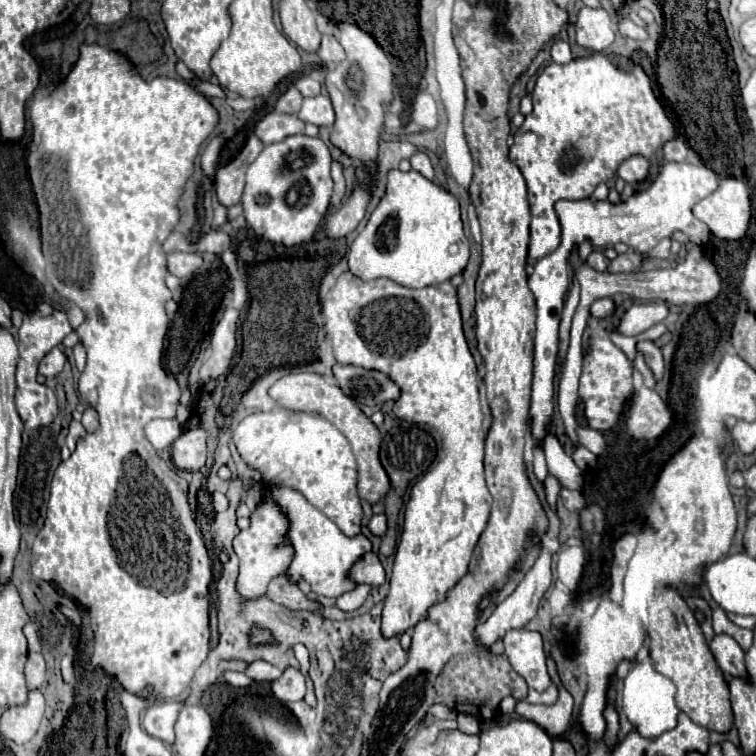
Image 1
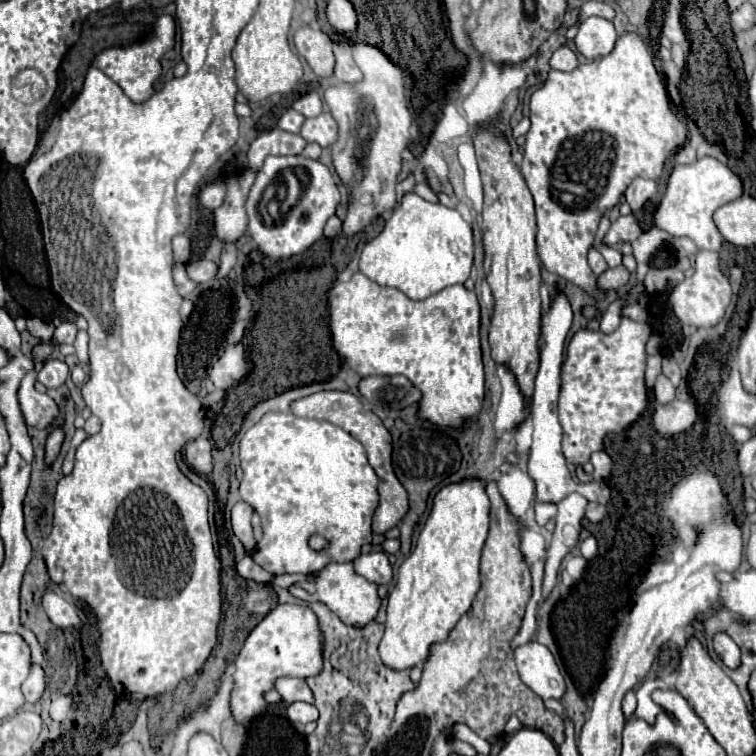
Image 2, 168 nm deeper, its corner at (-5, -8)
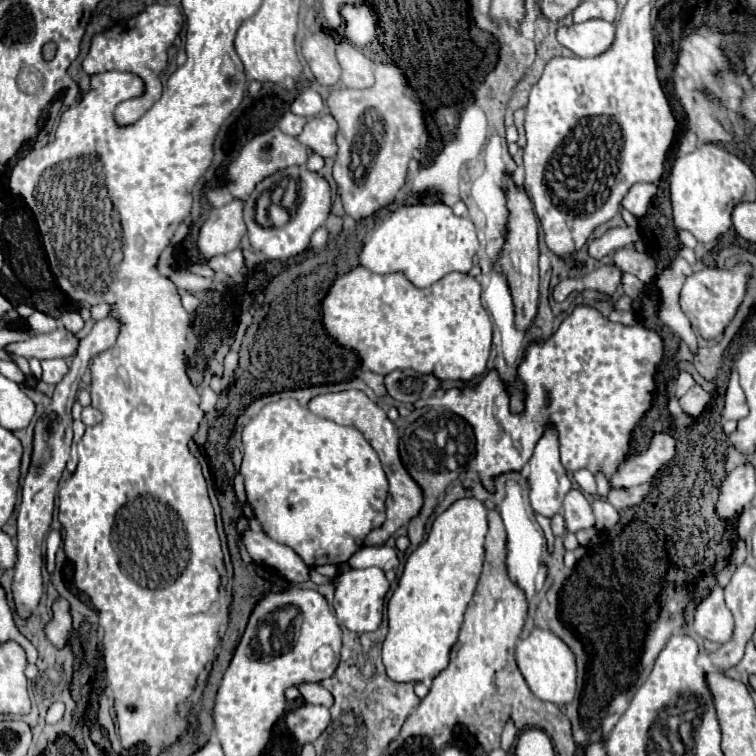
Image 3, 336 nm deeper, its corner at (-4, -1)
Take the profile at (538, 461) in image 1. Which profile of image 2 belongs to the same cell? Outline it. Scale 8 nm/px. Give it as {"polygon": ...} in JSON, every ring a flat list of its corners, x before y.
{"polygon":[[535,503,535,519,539,525,545,525,551,517,555,517,557,505,555,503]]}

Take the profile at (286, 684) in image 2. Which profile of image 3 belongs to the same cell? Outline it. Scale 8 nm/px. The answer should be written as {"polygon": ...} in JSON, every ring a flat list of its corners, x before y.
{"polygon":[[302,684,300,692,302,692,304,700,310,704,320,704,326,708,330,708,334,704,334,696,322,684]]}

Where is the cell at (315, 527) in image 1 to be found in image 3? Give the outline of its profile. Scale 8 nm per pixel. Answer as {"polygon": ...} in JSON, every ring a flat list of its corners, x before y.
{"polygon":[[348,564,342,566,340,576,336,580,336,596,334,596,334,612,336,618,354,632,372,632,378,630,382,624,382,610,384,610,384,596,390,588,384,572,380,568,366,568,354,570]]}

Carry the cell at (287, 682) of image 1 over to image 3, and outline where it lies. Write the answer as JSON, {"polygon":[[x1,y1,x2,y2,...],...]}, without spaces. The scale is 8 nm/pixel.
{"polygon":[[304,704,286,714,286,724,300,744,314,742,330,724,330,710,324,706]]}

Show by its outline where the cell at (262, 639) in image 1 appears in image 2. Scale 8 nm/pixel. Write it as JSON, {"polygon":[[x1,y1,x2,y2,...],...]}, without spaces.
{"polygon":[[277,605,263,621,249,633,243,649,235,661,235,689,231,709,237,721,251,721,265,711,263,691,273,687,277,677,309,677,321,671,321,633,317,629,317,617,309,607,301,605]]}

